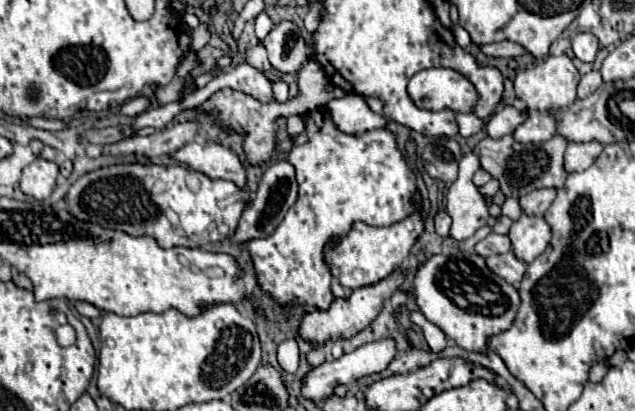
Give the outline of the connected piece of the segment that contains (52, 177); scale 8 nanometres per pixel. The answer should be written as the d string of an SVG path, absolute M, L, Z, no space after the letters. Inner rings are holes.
M36 158L22 170L20 188L26 196L32 196L36 200L46 200L56 186L56 176L58 176L58 166L54 162Z

